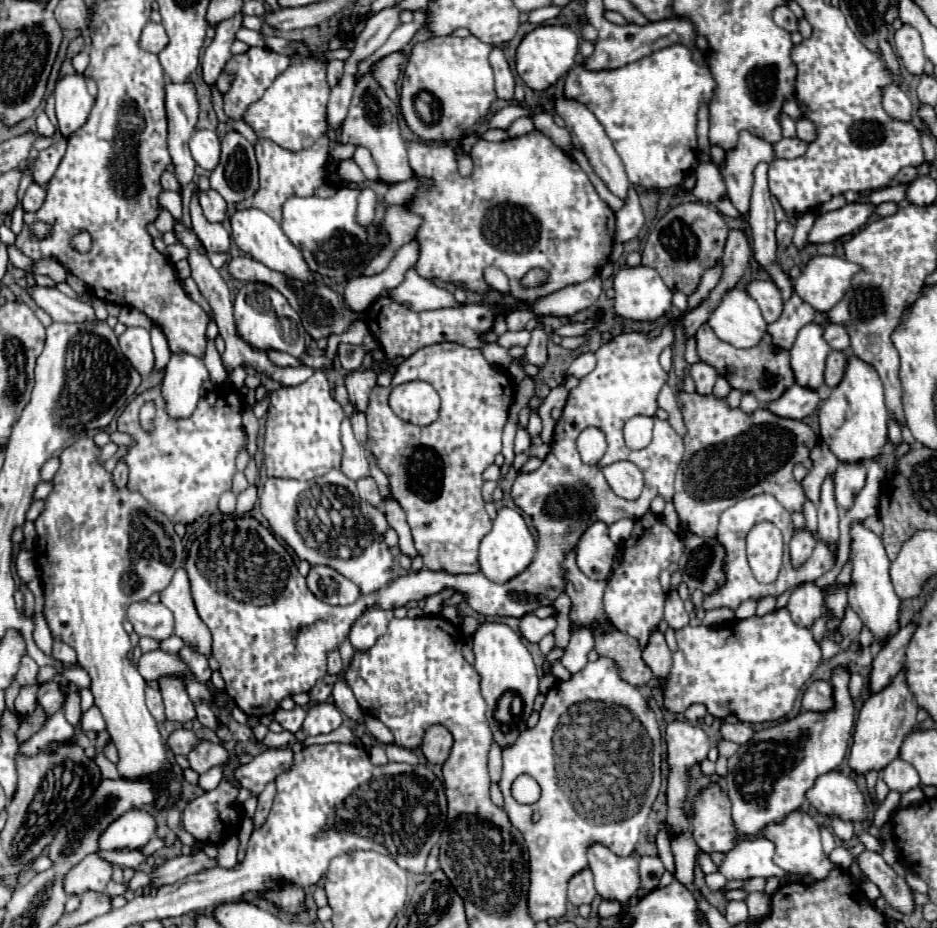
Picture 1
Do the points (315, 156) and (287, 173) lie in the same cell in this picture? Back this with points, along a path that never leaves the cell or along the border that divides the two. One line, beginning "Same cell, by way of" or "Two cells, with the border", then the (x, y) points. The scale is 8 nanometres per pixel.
Same cell, by way of (298, 176)

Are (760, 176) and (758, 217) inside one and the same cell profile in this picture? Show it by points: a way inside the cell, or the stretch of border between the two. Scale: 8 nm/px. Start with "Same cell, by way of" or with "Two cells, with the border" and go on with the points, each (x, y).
Same cell, by way of (759, 197)

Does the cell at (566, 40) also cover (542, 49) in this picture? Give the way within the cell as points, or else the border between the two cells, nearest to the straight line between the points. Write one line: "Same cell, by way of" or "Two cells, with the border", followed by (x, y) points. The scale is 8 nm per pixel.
Same cell, by way of (556, 48)

